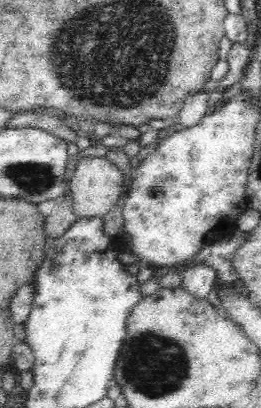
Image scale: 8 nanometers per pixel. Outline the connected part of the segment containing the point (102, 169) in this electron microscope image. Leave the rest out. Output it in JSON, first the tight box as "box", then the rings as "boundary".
{"box":[70,157,127,216],"boundary":[[[106,157],[79,158],[71,174],[70,191],[72,192],[73,209],[77,216],[105,216],[113,205],[121,199],[126,189],[127,176],[123,170],[109,162]]]}

